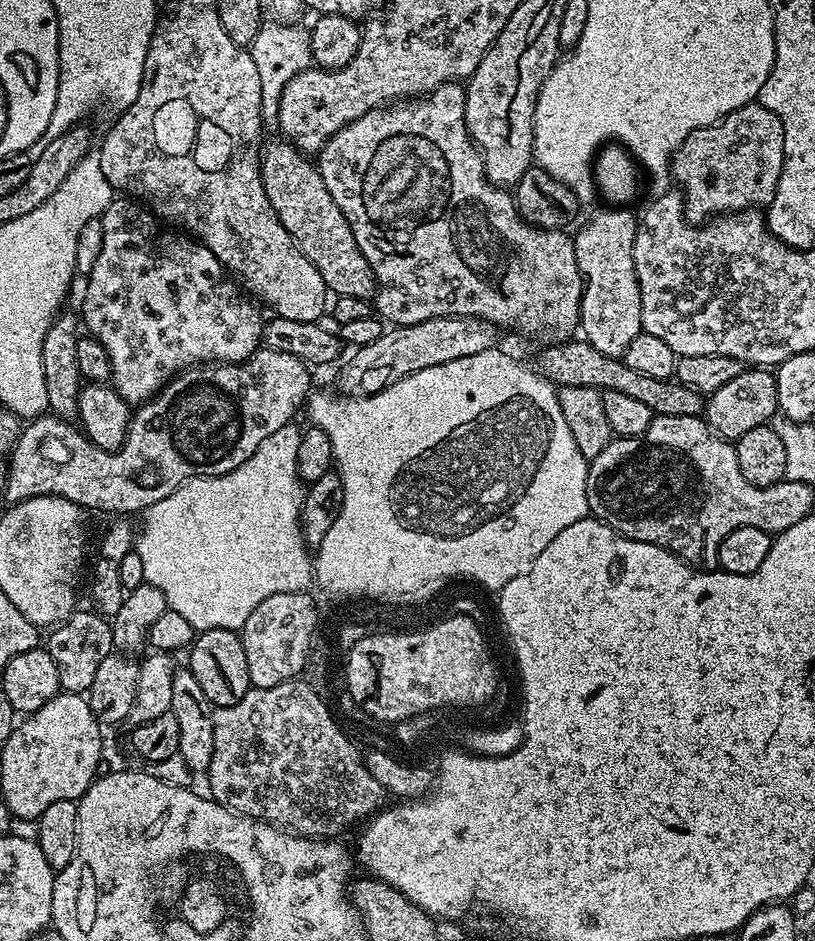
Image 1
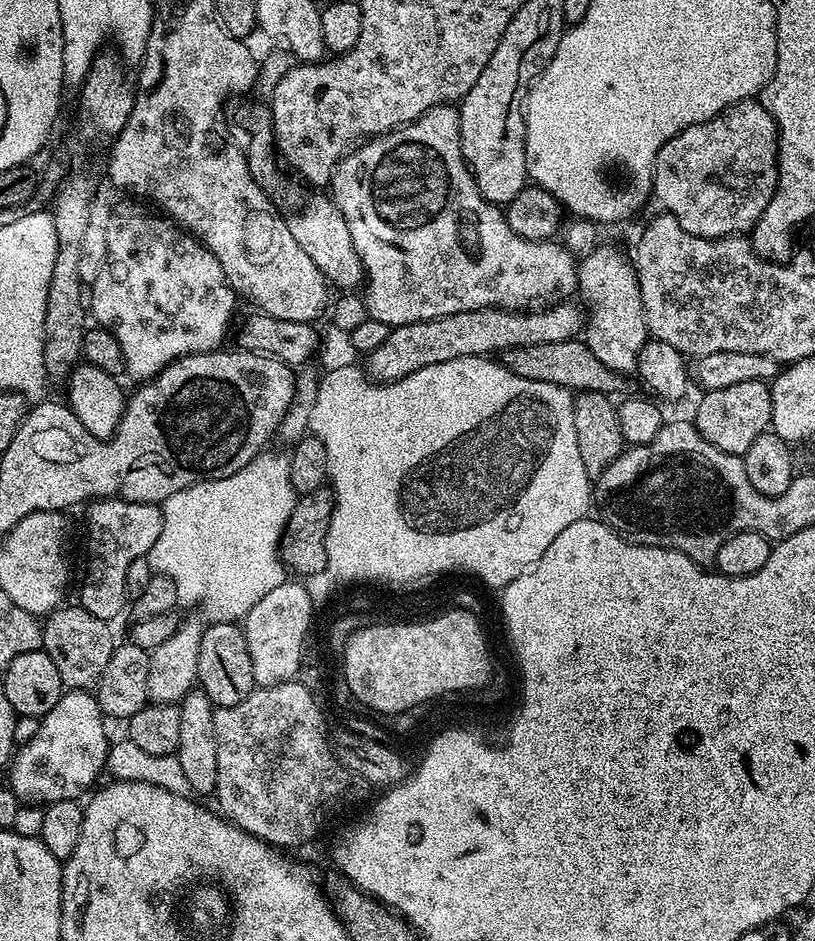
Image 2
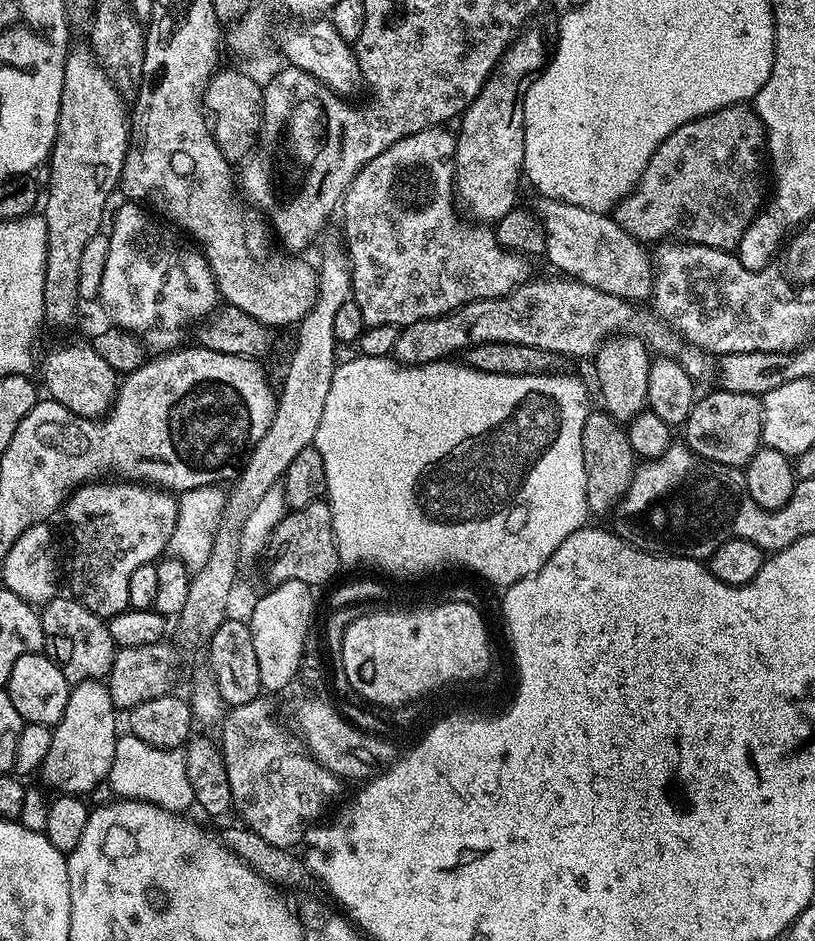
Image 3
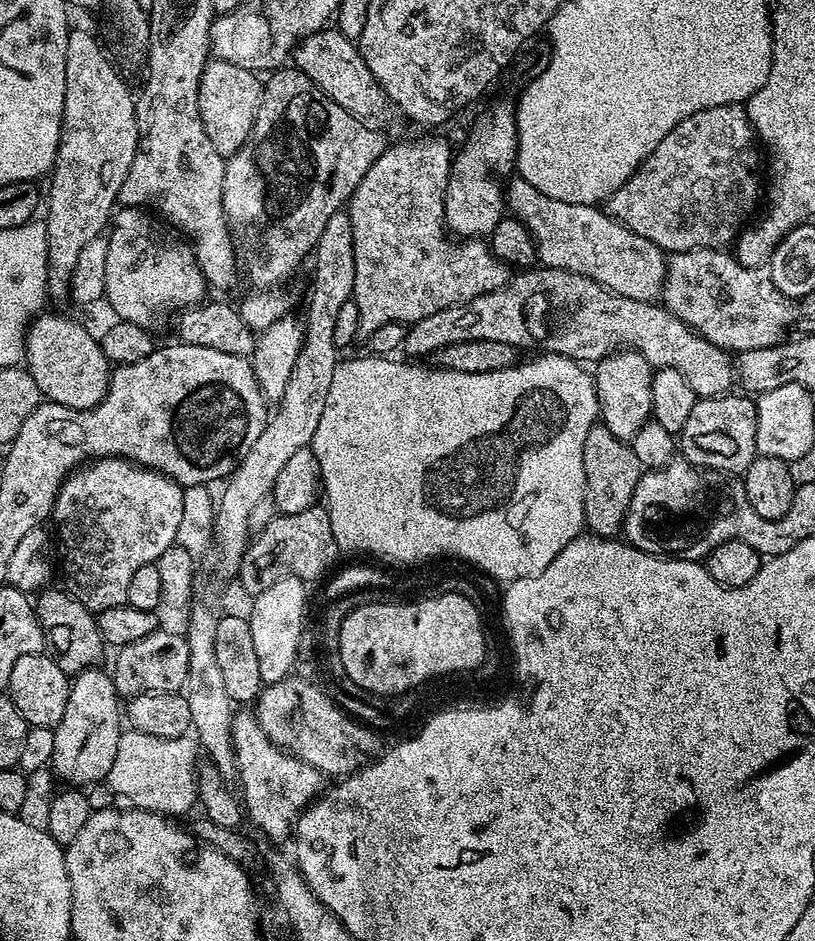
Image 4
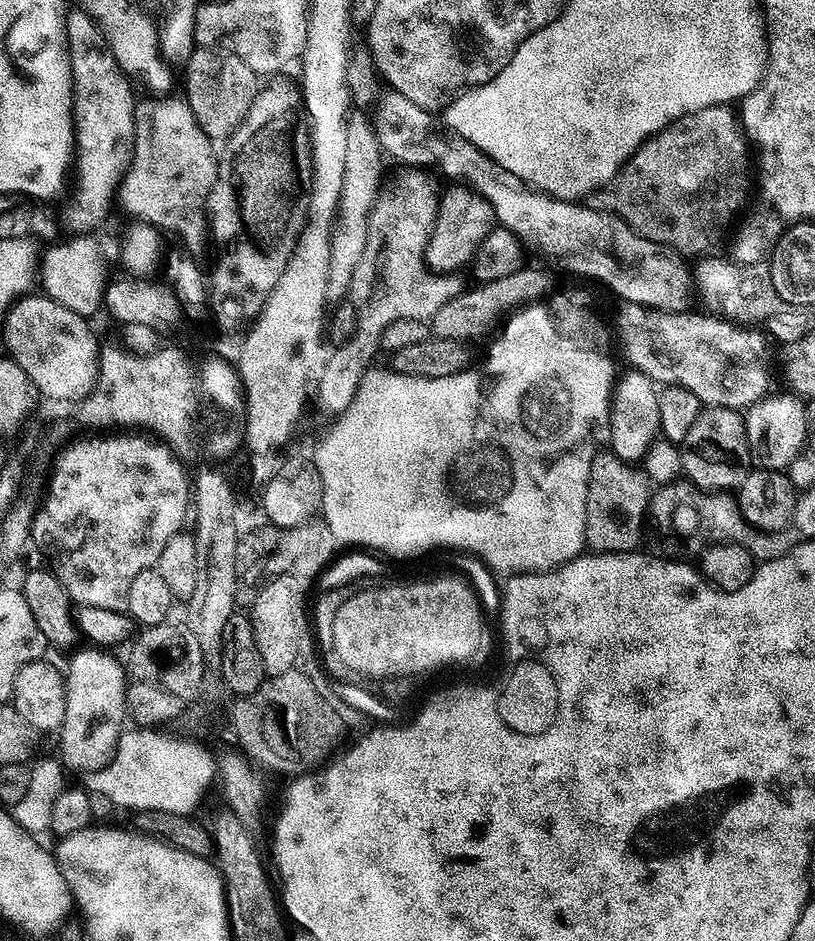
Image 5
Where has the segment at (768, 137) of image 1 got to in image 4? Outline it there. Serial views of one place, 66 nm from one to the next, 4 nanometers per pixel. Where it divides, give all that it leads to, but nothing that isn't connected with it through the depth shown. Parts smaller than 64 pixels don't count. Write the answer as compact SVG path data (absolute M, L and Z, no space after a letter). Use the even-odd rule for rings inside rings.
M743 103L698 110L678 122L678 126L654 146L634 175L612 195L611 215L634 230L634 234L642 234L642 238L654 242L668 254L689 252L695 248L723 249L739 237L746 224L744 219L755 210L756 199L762 196L760 152L756 144L756 129Z

